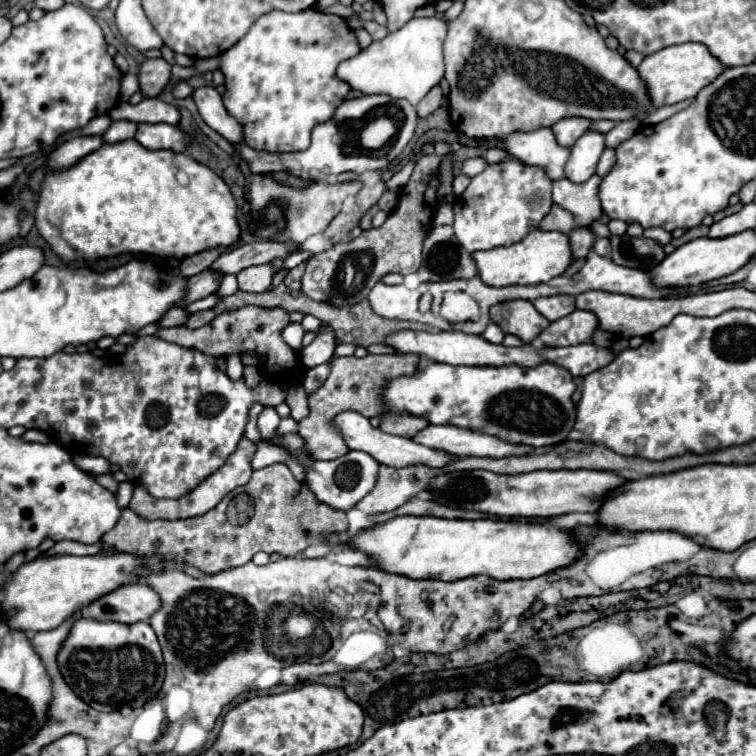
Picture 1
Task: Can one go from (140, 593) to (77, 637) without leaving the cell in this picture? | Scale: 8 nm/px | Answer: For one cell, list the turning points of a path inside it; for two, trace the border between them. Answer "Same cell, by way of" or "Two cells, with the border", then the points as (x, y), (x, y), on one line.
Two cells, with the border (83, 617), (101, 621), (114, 621), (122, 624), (135, 624), (140, 623), (141, 621), (149, 621)

